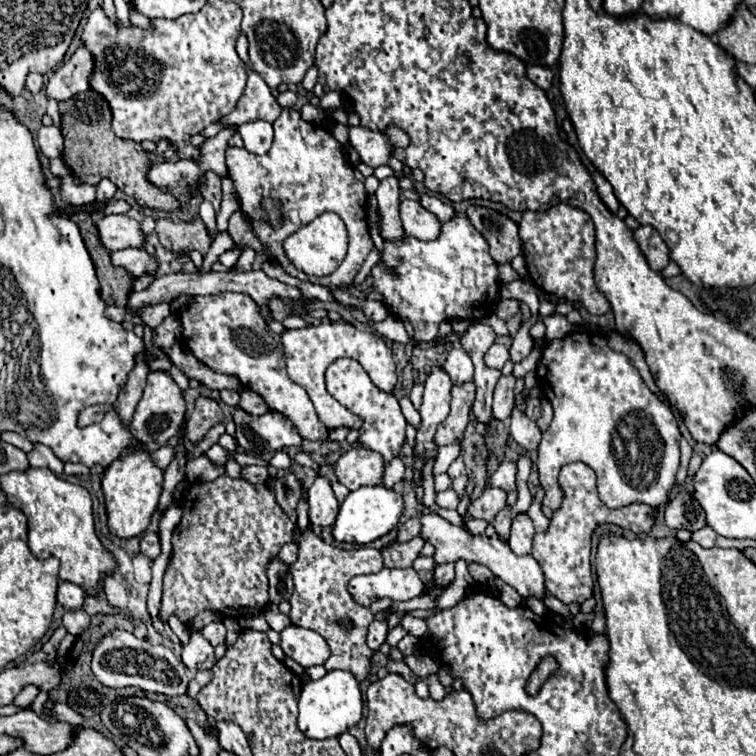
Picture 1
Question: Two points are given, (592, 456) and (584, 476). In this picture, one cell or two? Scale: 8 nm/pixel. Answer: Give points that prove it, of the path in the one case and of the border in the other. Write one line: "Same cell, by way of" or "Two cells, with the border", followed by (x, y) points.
Two cells, with the border (564, 495), (559, 484), (558, 475), (567, 464), (579, 461), (587, 464), (589, 468), (595, 471), (599, 498), (601, 499)

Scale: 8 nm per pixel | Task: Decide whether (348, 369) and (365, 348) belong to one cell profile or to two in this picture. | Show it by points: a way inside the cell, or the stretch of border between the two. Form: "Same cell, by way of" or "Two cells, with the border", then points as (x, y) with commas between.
Two cells, with the border (347, 409), (341, 403), (338, 403), (326, 389), (326, 371), (335, 360), (339, 358), (357, 360), (365, 369), (373, 384), (382, 391)

